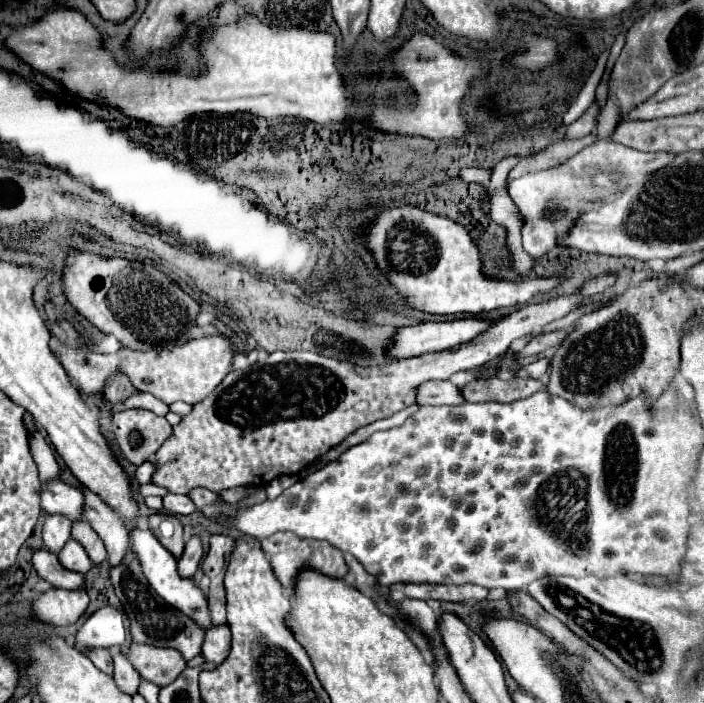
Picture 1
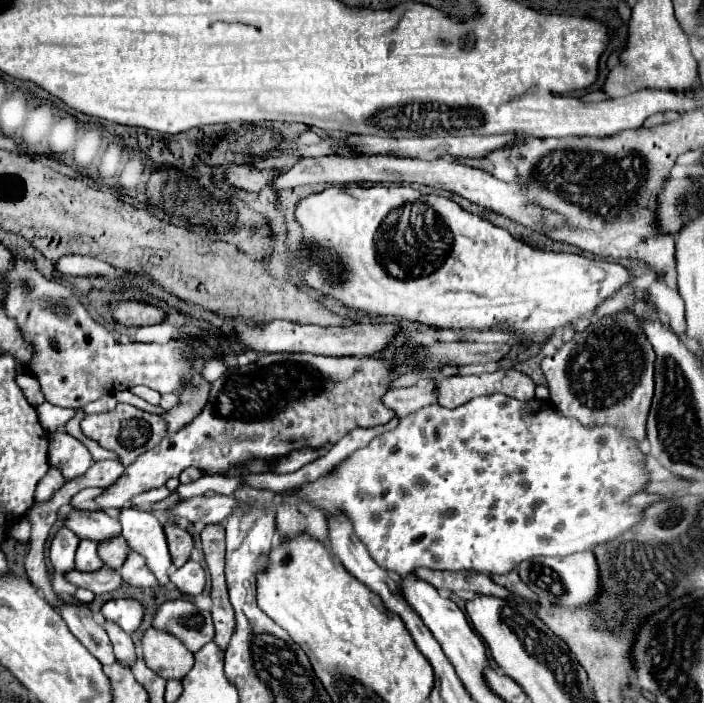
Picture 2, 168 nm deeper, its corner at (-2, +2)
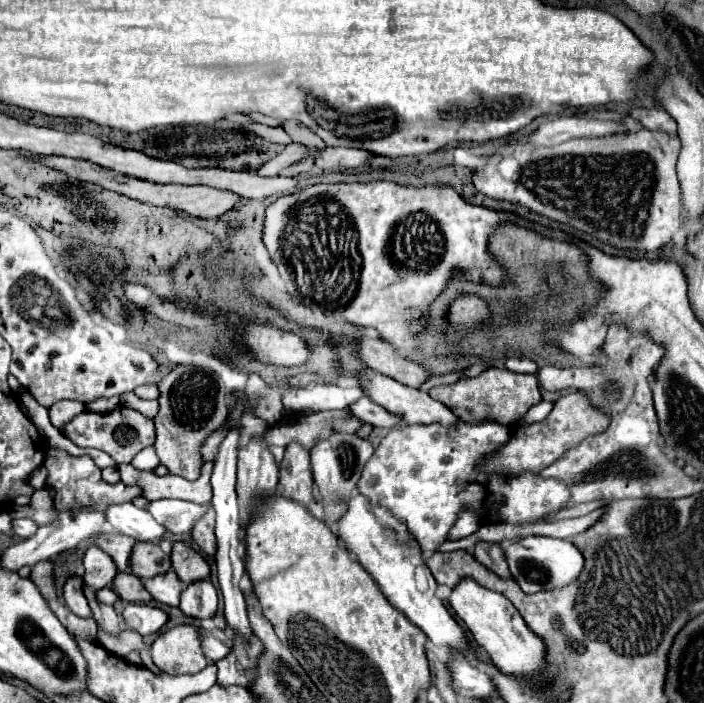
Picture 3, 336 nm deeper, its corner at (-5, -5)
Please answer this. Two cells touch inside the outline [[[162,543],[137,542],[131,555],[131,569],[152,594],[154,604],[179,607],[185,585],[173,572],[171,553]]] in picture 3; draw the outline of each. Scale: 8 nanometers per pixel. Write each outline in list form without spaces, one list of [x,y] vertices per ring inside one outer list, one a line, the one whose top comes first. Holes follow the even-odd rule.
[[[137,542],[131,555],[131,569],[140,579],[153,579],[173,571],[171,553],[162,543]]]
[[[168,571],[167,574],[155,576],[153,579],[142,579],[142,582],[152,594],[154,604],[179,607],[185,585],[180,581],[176,572]]]

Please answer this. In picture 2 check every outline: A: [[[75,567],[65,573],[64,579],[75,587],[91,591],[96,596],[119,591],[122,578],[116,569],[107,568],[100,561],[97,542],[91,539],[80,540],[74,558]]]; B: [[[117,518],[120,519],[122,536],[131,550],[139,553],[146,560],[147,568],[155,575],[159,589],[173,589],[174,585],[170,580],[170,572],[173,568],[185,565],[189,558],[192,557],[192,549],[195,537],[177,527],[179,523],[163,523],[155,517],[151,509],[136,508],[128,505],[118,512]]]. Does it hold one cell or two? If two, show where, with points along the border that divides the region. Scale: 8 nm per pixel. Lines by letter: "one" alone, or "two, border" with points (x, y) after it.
A: two, border (104, 566), (92, 571), (74, 569)
B: two, border (163, 524), (162, 529), (173, 567)

